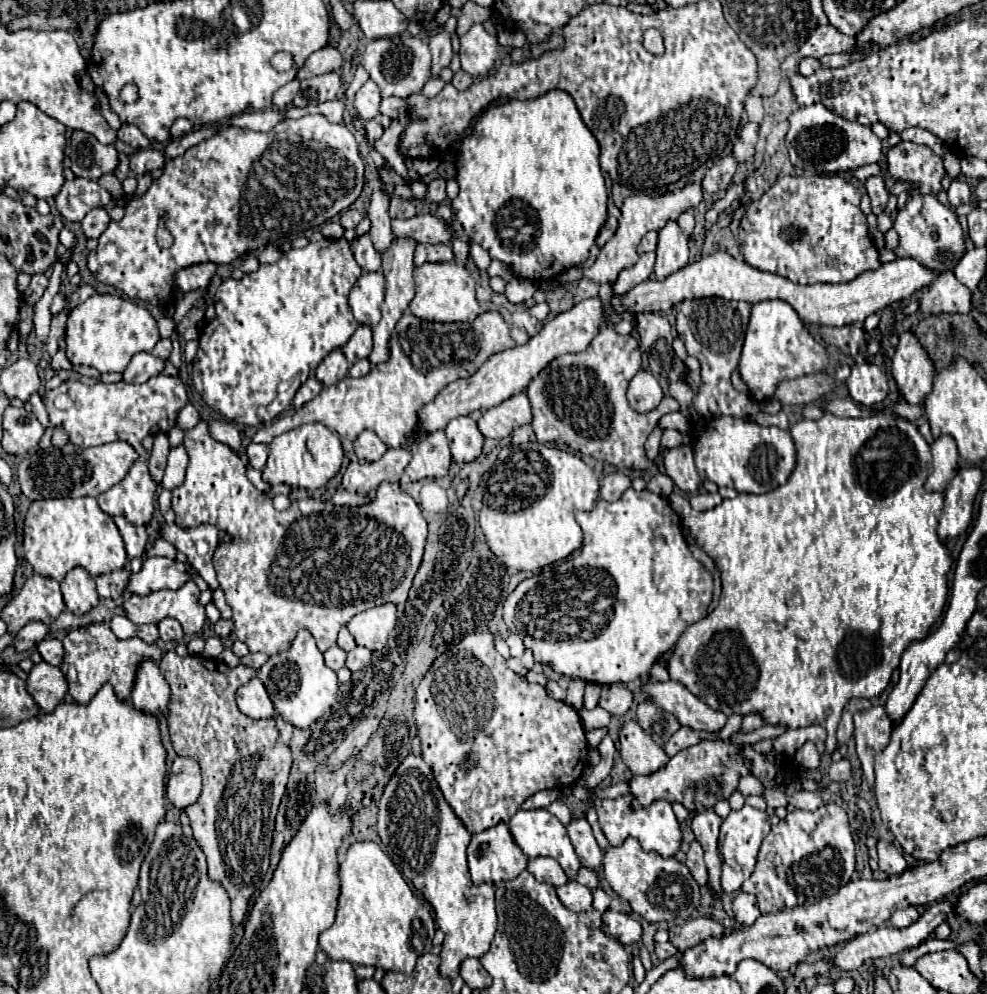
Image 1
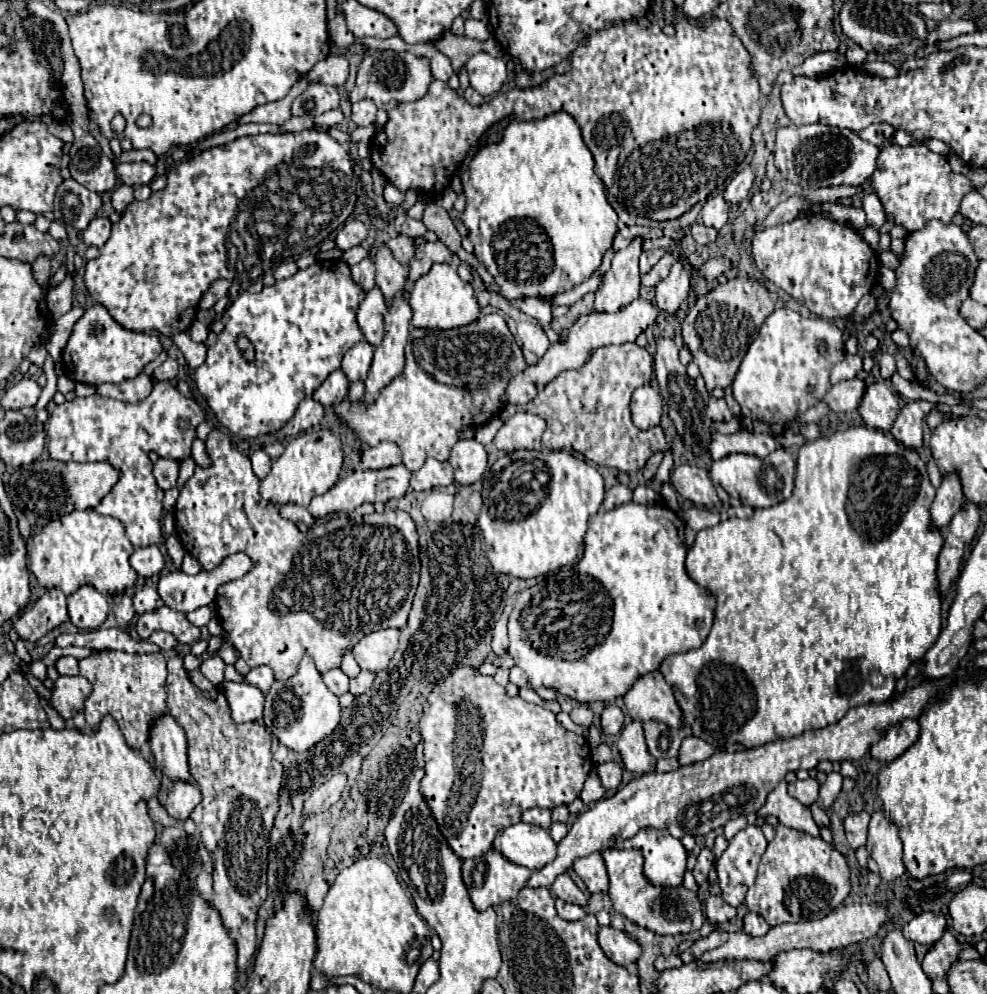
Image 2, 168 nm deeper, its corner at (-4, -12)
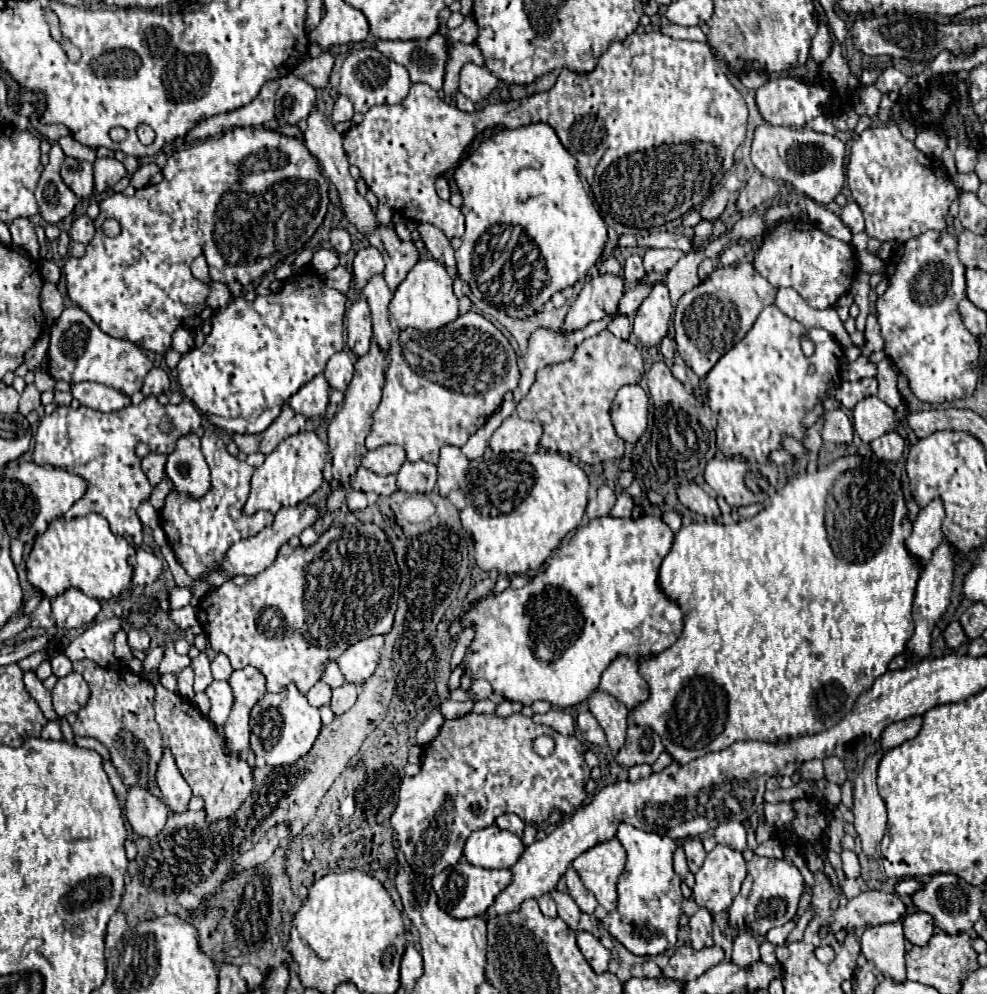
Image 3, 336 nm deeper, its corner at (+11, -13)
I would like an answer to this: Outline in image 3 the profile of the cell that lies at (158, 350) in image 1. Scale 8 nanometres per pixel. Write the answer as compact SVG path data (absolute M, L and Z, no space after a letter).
M153 368L147 378L145 378L145 384L143 384L143 394L145 396L159 396L161 392L167 392L169 390L169 376L165 374L165 370L161 368Z

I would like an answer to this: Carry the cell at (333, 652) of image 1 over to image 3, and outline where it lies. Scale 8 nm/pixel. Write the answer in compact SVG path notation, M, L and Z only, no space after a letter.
M319 680L319 682L307 692L307 700L309 700L311 706L321 708L321 706L329 704L329 700L331 700L331 688L329 688L323 680Z

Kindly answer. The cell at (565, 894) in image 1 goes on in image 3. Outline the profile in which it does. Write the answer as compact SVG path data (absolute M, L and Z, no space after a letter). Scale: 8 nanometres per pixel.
M543 894L537 902L539 902L541 912L543 912L545 916L551 916L551 918L555 918L555 916L557 916L557 910L555 910L555 900L551 898L551 894Z

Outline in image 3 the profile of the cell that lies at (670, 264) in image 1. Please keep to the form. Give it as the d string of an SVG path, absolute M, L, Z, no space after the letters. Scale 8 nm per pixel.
M657 284L653 292L643 300L633 322L633 336L645 348L653 348L667 336L667 322L671 314L669 290L665 284Z

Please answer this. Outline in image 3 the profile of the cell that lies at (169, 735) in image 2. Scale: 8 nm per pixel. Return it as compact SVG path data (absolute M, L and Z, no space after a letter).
M165 750L165 756L161 758L161 768L157 770L157 786L159 786L163 800L171 812L179 814L179 812L187 810L187 804L193 794L191 794L189 784L177 770L175 760L169 750Z

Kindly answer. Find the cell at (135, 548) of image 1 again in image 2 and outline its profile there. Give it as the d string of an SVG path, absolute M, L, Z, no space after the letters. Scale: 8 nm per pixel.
M156 545L150 547L136 547L130 555L130 565L142 577L154 577L164 567L164 557Z

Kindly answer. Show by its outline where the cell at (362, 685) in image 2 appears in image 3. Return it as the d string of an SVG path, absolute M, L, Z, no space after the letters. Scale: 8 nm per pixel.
M343 684L341 688L333 690L333 698L331 698L331 710L335 712L335 716L347 712L357 700L357 688L355 684Z

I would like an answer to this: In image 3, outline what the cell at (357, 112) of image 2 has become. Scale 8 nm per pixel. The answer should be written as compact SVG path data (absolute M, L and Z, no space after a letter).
M347 96L337 98L331 118L333 118L333 122L347 122L347 120L353 118L353 104L351 104L351 100Z

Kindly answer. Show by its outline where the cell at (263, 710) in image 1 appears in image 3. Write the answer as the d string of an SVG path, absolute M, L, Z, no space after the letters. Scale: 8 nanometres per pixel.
M213 682L209 688L207 688L207 696L211 700L211 712L209 716L213 718L215 726L221 726L229 712L231 712L231 706L233 706L233 692L229 688L227 682Z

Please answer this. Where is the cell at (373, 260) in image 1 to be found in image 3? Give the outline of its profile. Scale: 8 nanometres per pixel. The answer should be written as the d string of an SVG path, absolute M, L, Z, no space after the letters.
M339 264L337 268L325 274L325 284L329 284L329 288L339 290L341 294L347 294L351 288L351 272Z

